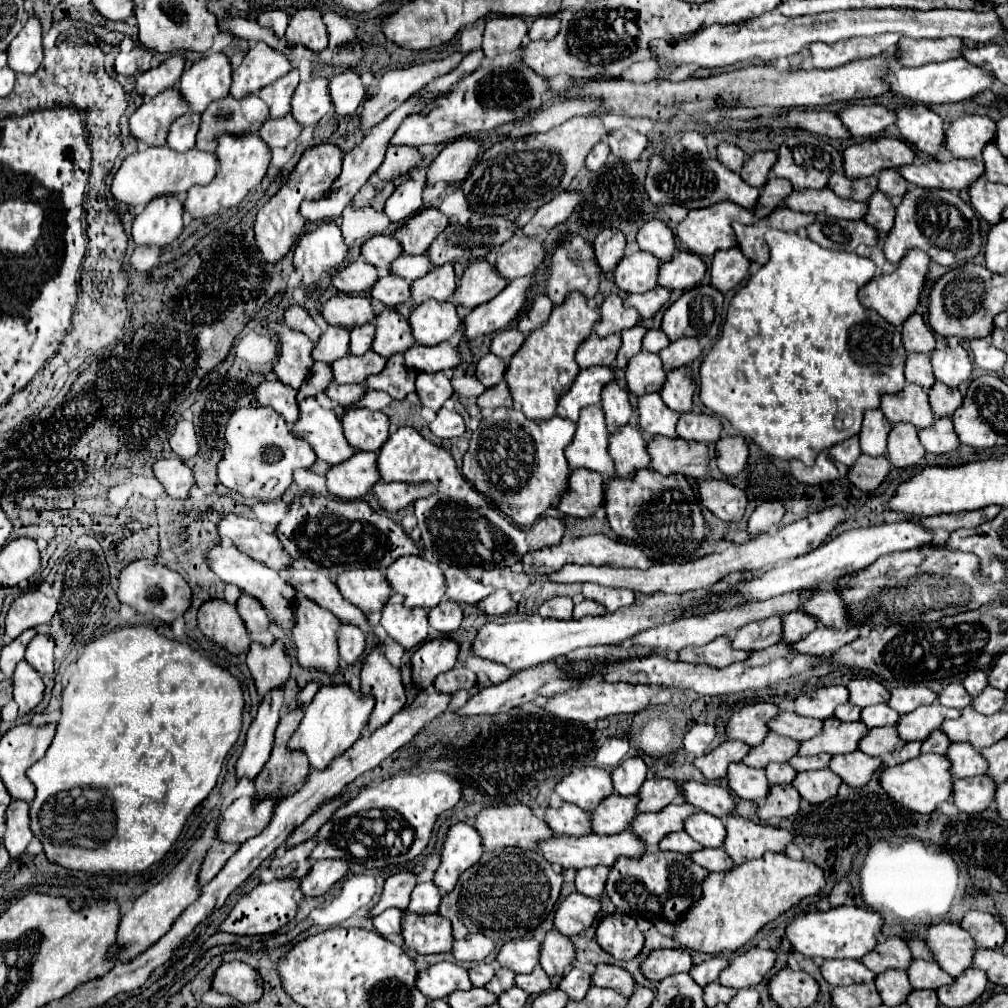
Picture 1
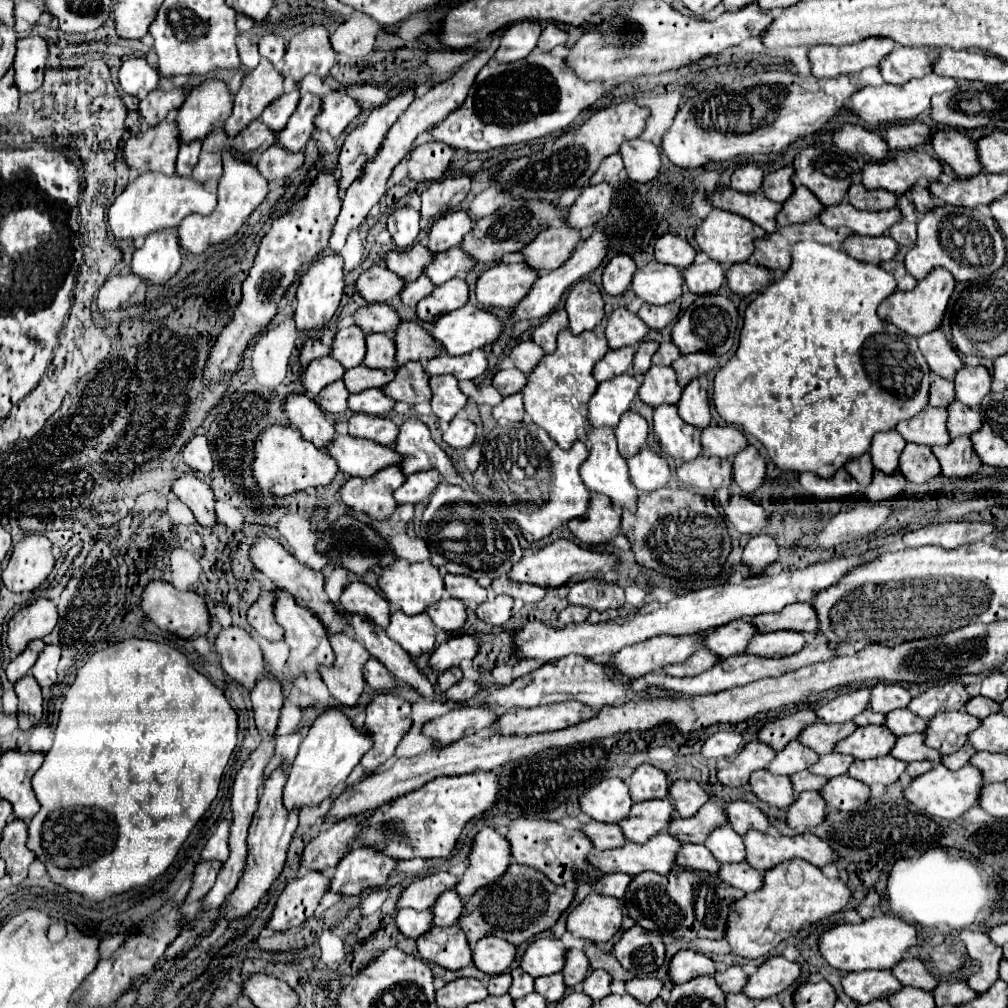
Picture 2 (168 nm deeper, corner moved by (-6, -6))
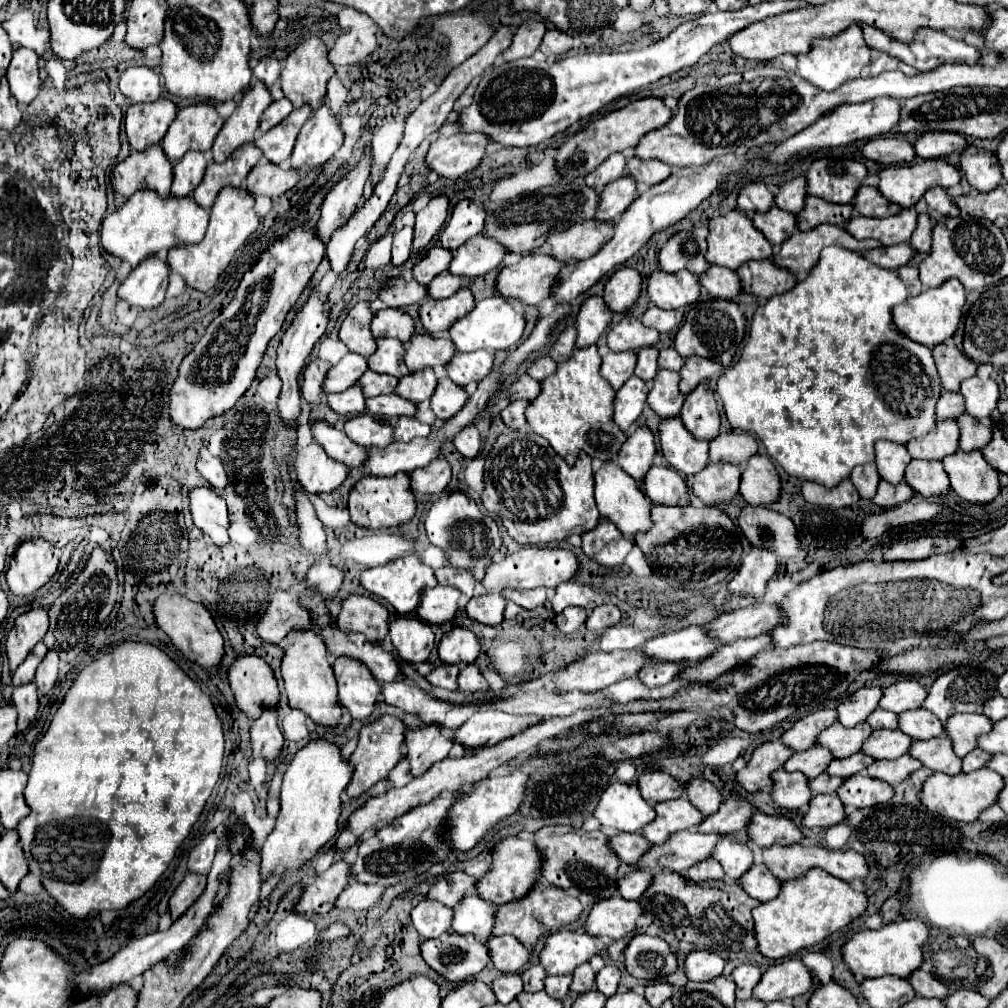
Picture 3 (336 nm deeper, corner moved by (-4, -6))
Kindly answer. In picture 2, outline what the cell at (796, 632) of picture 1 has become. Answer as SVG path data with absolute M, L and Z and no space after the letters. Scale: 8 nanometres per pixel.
M794 630L766 632L766 634L758 634L752 638L752 644L748 646L746 654L780 658L780 656L790 656L790 654L800 652L804 644L806 644L806 638L802 632L794 632Z

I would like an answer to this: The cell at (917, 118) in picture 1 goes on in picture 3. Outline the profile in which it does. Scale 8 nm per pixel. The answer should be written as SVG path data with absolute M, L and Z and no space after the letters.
M966 148L966 152L960 156L960 166L976 192L990 192L1004 182L998 158L982 148Z

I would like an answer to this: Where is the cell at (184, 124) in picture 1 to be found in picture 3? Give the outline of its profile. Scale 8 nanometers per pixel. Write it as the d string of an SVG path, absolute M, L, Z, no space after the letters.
M188 152L174 166L172 196L176 196L176 198L190 196L196 190L196 186L202 182L206 166L208 166L208 158L202 152Z

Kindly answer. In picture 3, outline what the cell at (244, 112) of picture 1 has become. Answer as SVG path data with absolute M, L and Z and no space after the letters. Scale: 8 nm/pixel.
M244 144L242 148L238 148L238 152L232 152L226 162L208 164L202 184L194 190L194 202L202 208L210 208L222 188L244 186L248 172L260 162L260 158L262 152L258 152L256 146Z

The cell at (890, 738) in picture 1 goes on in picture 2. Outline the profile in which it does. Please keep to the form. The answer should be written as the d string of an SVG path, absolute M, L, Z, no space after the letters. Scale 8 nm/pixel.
M922 734L898 736L896 744L890 748L890 756L904 762L912 762L912 760L930 760L936 764L940 762L940 754L924 744Z

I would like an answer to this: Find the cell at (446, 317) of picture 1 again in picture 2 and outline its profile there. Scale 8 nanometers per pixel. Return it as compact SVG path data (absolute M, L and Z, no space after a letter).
M464 304L458 310L442 314L434 322L432 338L440 342L446 354L460 356L494 342L500 332L502 324L496 316L472 304Z

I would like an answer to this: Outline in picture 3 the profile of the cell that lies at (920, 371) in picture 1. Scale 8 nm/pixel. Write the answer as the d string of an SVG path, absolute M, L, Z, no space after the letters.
M942 392L936 406L938 420L958 420L958 416L964 412L966 408L964 408L964 398L960 392Z

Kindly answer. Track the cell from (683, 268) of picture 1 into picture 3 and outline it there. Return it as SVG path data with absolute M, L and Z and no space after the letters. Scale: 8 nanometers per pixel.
M710 266L700 276L700 284L712 298L732 300L742 292L742 284L740 284L738 274L730 268L724 268L724 266Z

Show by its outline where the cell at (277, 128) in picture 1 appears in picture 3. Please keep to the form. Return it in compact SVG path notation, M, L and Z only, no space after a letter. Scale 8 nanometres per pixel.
M260 162L246 178L246 190L252 196L268 196L278 198L288 192L298 182L298 174L294 170L282 170L280 166Z

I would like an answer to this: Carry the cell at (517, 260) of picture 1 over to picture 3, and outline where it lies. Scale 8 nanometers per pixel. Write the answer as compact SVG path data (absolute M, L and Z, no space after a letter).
M586 220L582 224L574 224L574 228L568 228L566 232L552 232L546 242L552 248L552 256L558 256L558 260L576 262L594 256L612 236L612 222Z

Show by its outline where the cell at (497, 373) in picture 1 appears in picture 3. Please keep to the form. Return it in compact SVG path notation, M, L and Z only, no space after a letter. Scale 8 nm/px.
M522 374L512 386L510 386L510 396L512 398L522 398L522 400L534 400L540 394L540 382L530 378L528 374Z

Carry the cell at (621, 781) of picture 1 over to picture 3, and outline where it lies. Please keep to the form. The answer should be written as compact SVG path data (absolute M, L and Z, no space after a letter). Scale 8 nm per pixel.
M662 770L644 772L638 778L638 788L640 788L642 796L650 804L658 804L658 802L680 798L684 794L684 790L686 790L686 786L682 782L678 782L676 778L672 778L670 774L662 772Z

